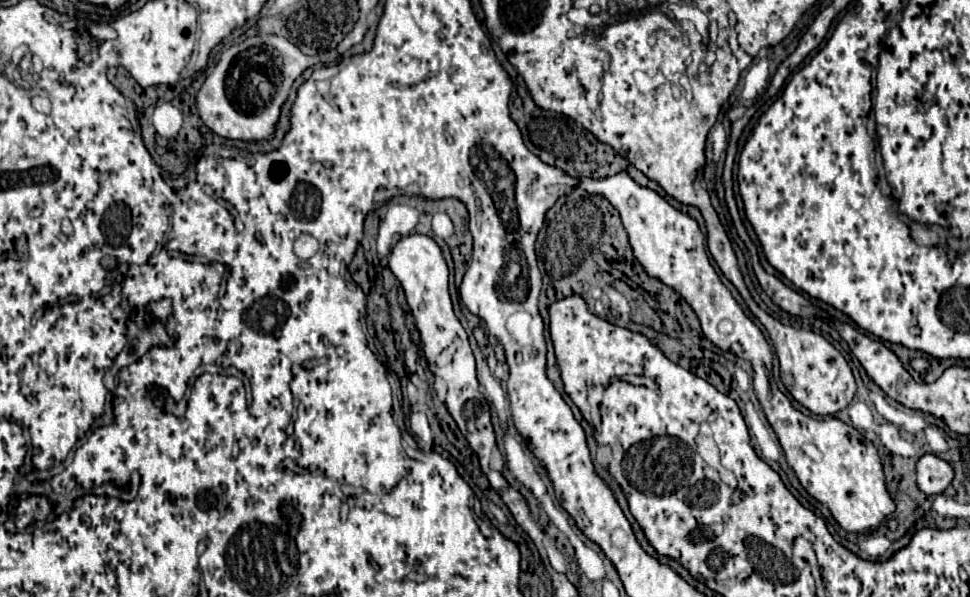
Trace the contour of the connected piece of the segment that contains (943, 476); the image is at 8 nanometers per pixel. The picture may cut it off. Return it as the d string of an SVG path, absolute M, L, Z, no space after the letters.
M925 454L923 458L919 458L917 462L917 486L931 496L943 494L953 482L953 468L949 462L933 456L933 454Z

